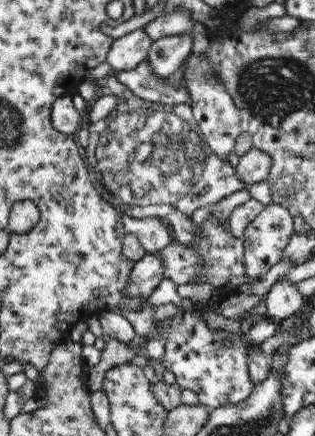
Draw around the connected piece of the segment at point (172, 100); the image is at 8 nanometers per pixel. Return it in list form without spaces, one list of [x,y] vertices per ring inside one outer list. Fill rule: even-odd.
[[[148,59],[130,71],[118,72],[118,82],[146,101],[168,105],[191,103],[184,75],[160,78],[154,74]]]

